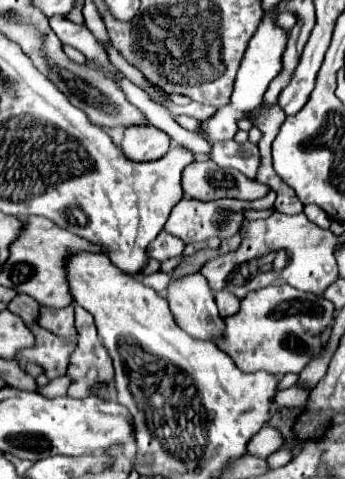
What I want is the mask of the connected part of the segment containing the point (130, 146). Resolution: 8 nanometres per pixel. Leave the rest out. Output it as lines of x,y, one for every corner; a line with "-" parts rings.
131,125
125,129
121,143
123,153
131,161
155,161
169,151
171,137
153,125

